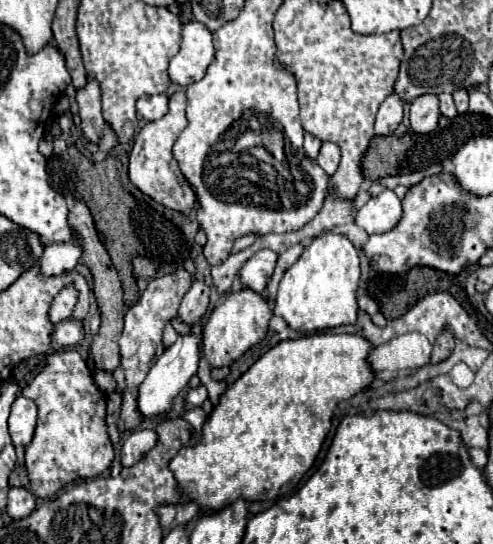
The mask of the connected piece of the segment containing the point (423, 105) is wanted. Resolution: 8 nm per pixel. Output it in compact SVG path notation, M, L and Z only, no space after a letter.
M422 94L410 100L410 128L416 134L428 134L436 130L440 108L436 94Z

